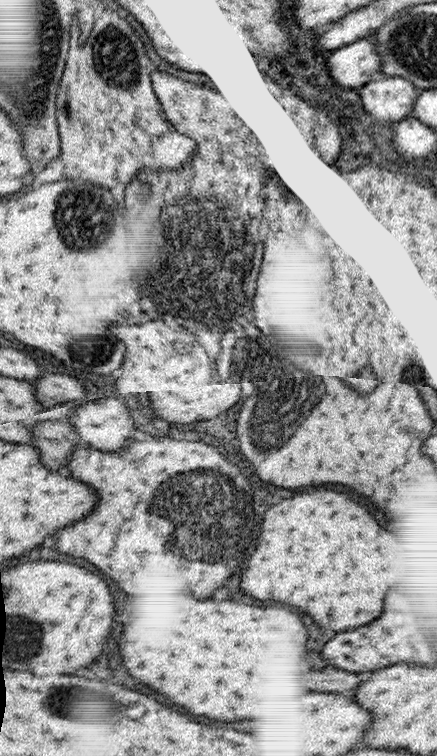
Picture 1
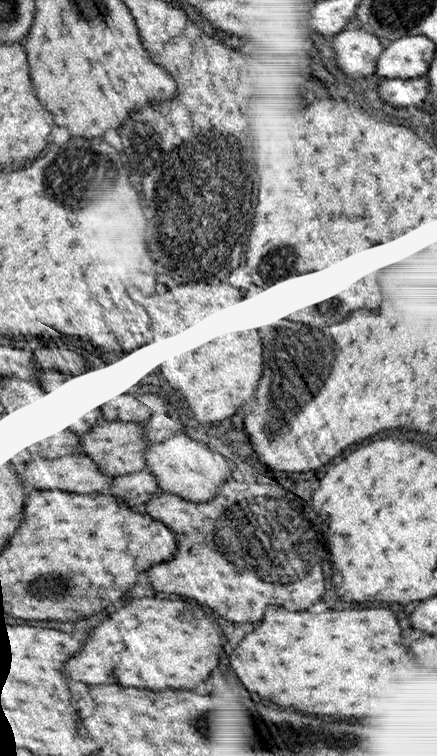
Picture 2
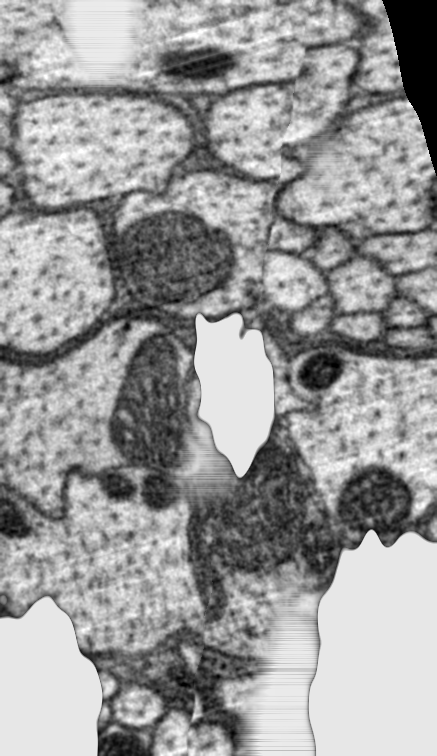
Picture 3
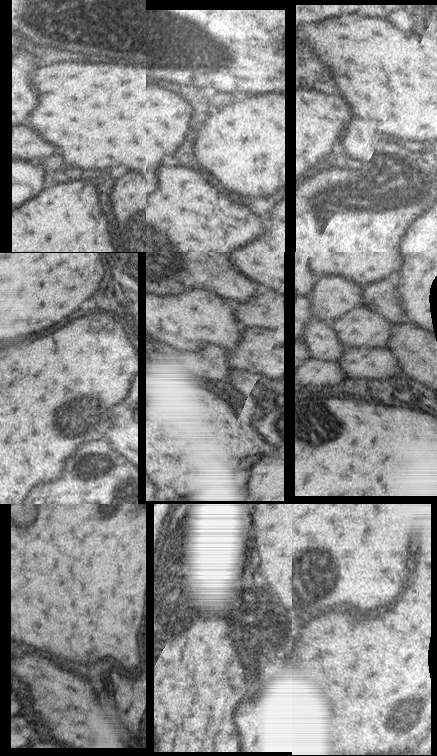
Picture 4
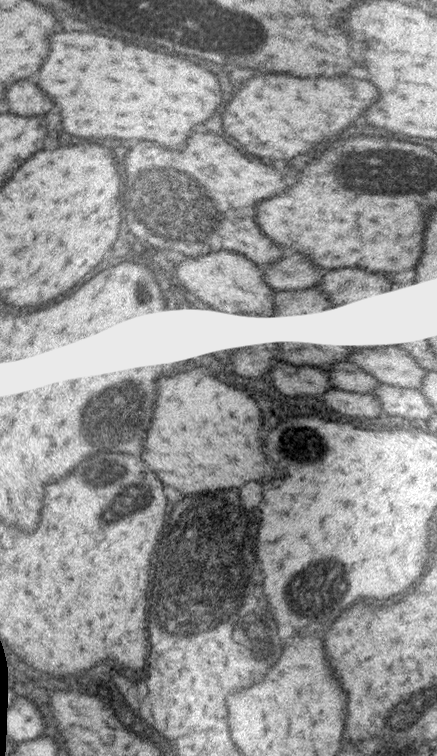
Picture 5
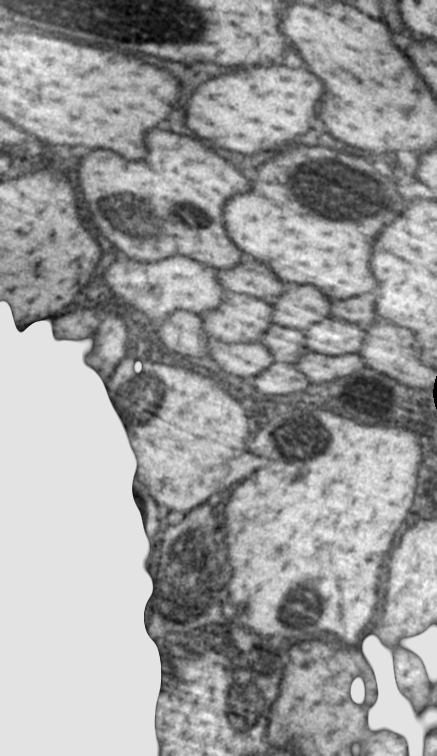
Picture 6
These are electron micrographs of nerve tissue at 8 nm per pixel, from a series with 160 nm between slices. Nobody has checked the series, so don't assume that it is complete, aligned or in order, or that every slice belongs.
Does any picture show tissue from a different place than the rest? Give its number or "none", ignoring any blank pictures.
none

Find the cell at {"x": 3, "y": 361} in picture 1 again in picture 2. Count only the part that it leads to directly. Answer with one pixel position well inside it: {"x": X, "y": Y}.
{"x": 119, "y": 407}

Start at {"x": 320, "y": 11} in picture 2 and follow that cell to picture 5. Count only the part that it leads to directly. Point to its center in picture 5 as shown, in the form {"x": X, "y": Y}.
{"x": 34, "y": 755}

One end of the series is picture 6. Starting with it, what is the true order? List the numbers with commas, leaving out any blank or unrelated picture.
6, 4, 5, 2, 3, 1

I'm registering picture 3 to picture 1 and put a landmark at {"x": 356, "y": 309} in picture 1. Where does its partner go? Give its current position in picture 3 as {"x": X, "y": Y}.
{"x": 85, "y": 538}

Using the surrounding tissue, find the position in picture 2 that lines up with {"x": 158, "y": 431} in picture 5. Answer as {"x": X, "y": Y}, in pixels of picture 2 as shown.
{"x": 271, "y": 346}

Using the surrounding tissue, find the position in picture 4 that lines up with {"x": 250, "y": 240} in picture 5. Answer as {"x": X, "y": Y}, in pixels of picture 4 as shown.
{"x": 251, "y": 284}

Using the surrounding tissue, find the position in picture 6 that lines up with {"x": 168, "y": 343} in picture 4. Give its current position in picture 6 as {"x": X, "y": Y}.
{"x": 181, "y": 325}

